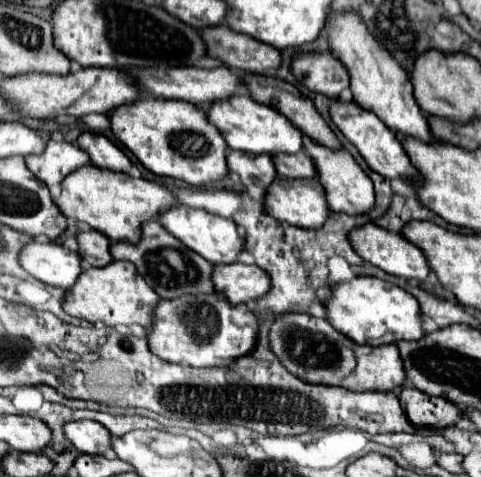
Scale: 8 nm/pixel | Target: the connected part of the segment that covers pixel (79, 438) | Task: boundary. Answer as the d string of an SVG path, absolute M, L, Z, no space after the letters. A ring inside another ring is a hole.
M70 421L64 425L64 437L80 451L90 455L100 455L110 449L110 433L98 421Z

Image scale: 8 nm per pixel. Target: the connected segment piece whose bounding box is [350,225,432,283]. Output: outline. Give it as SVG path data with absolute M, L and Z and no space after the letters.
M364 225L360 229L354 229L350 233L350 241L356 249L356 253L360 253L360 257L376 267L380 267L382 271L396 275L396 277L406 277L406 279L416 279L420 283L424 283L428 279L428 275L432 273L430 263L426 259L426 255L410 241L406 241L402 235L386 231L378 225Z

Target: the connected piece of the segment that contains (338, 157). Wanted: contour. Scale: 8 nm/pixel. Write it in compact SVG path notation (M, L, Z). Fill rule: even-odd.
M304 137L304 149L316 161L318 179L320 179L324 191L326 191L328 205L330 205L332 211L338 211L338 213L346 213L346 215L356 217L356 215L364 215L364 213L368 213L368 211L374 209L374 205L376 205L374 185L372 185L370 177L360 169L360 165L354 161L354 157L348 151L324 149L316 141L312 141L310 137Z

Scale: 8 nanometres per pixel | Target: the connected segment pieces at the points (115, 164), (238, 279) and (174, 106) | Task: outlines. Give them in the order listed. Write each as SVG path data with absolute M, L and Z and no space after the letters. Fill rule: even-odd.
M82 133L78 137L78 147L84 149L90 155L92 165L96 165L100 169L128 173L132 167L130 159L124 155L124 151L100 133Z
M218 265L214 267L212 279L216 283L216 293L222 293L230 303L252 303L272 289L268 273L258 265Z
M142 97L136 105L122 105L110 115L114 135L138 157L138 161L154 175L186 181L192 187L204 187L230 175L226 153L228 145L216 125L208 121L204 109L188 101L164 101Z

